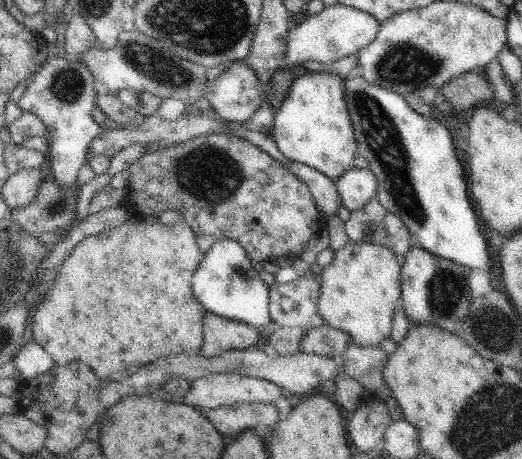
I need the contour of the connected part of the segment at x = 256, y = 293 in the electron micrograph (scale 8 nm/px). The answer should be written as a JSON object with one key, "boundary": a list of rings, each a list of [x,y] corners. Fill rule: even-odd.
{"boundary":[[[230,239],[215,242],[192,278],[192,292],[207,312],[239,320],[261,330],[271,321],[269,296],[272,286],[260,279],[250,261],[237,242]]]}

